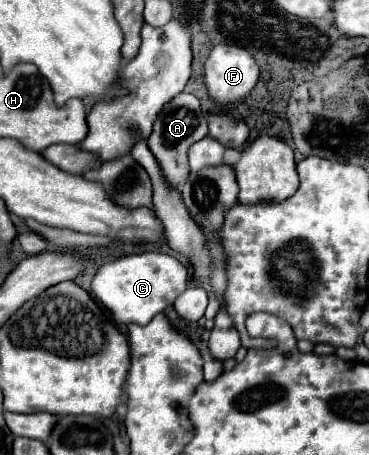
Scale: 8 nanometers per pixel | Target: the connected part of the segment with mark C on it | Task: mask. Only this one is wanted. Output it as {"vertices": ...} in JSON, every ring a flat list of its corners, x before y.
{"vertices":[[139,253,105,263,93,277,93,295,113,313,115,321,147,325,157,313,173,305,173,301,187,289,189,271,175,257,165,253]]}

